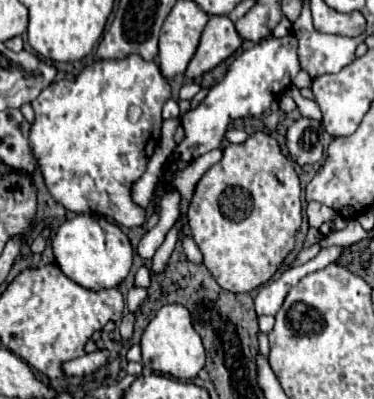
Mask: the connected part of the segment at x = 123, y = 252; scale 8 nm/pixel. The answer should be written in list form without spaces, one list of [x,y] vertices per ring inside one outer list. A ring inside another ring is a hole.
[[[74,215],[52,235],[52,251],[62,273],[86,289],[118,287],[132,267],[132,245],[116,223],[98,215]]]

